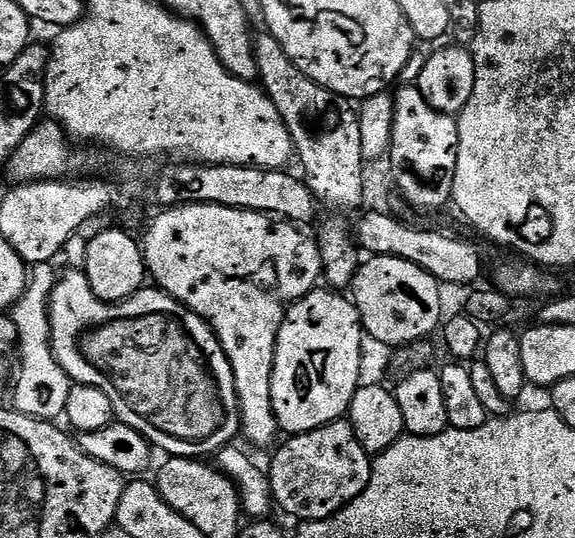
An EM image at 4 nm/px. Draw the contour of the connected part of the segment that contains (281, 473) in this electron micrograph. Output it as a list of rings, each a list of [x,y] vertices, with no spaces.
[[[349,421],[330,422],[307,434],[287,437],[285,441],[273,451],[274,459],[268,465],[270,492],[277,509],[279,506],[297,520],[319,522],[330,518],[356,500],[370,483],[371,455],[356,440]]]

